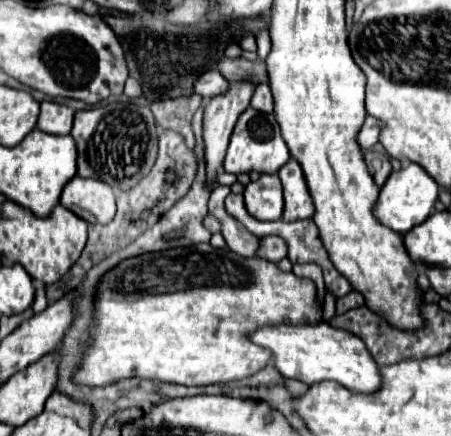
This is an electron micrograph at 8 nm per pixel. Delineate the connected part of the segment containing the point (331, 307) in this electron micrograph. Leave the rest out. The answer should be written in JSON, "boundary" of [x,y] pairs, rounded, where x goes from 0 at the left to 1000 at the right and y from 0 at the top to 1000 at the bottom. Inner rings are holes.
{"boundary":[[[723,663],[721,690],[716,697],[716,734],[729,736],[745,713],[745,683]]]}

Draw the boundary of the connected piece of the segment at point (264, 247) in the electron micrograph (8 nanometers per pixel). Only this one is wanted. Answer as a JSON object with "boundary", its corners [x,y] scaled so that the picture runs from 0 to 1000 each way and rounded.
{"boundary":[[[594,541],[576,550],[576,569],[568,578],[568,587],[590,592],[599,601],[621,601],[625,592],[634,592],[634,555],[621,541]]]}

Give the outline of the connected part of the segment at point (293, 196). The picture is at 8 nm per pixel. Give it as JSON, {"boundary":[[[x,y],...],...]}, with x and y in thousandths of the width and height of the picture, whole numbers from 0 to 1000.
{"boundary":[[[643,362],[616,394],[625,427],[630,427],[630,495],[639,509],[665,505],[665,500],[692,500],[696,495],[696,472],[692,472],[692,450],[683,445],[678,417],[674,417],[674,394],[665,376]]]}

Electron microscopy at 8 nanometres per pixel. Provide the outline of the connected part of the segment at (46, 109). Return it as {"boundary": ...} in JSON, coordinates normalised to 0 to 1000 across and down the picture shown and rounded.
{"boundary":[[[93,234],[89,243],[89,271],[84,294],[106,307],[155,307],[164,275],[164,252],[146,239],[129,234]]]}

